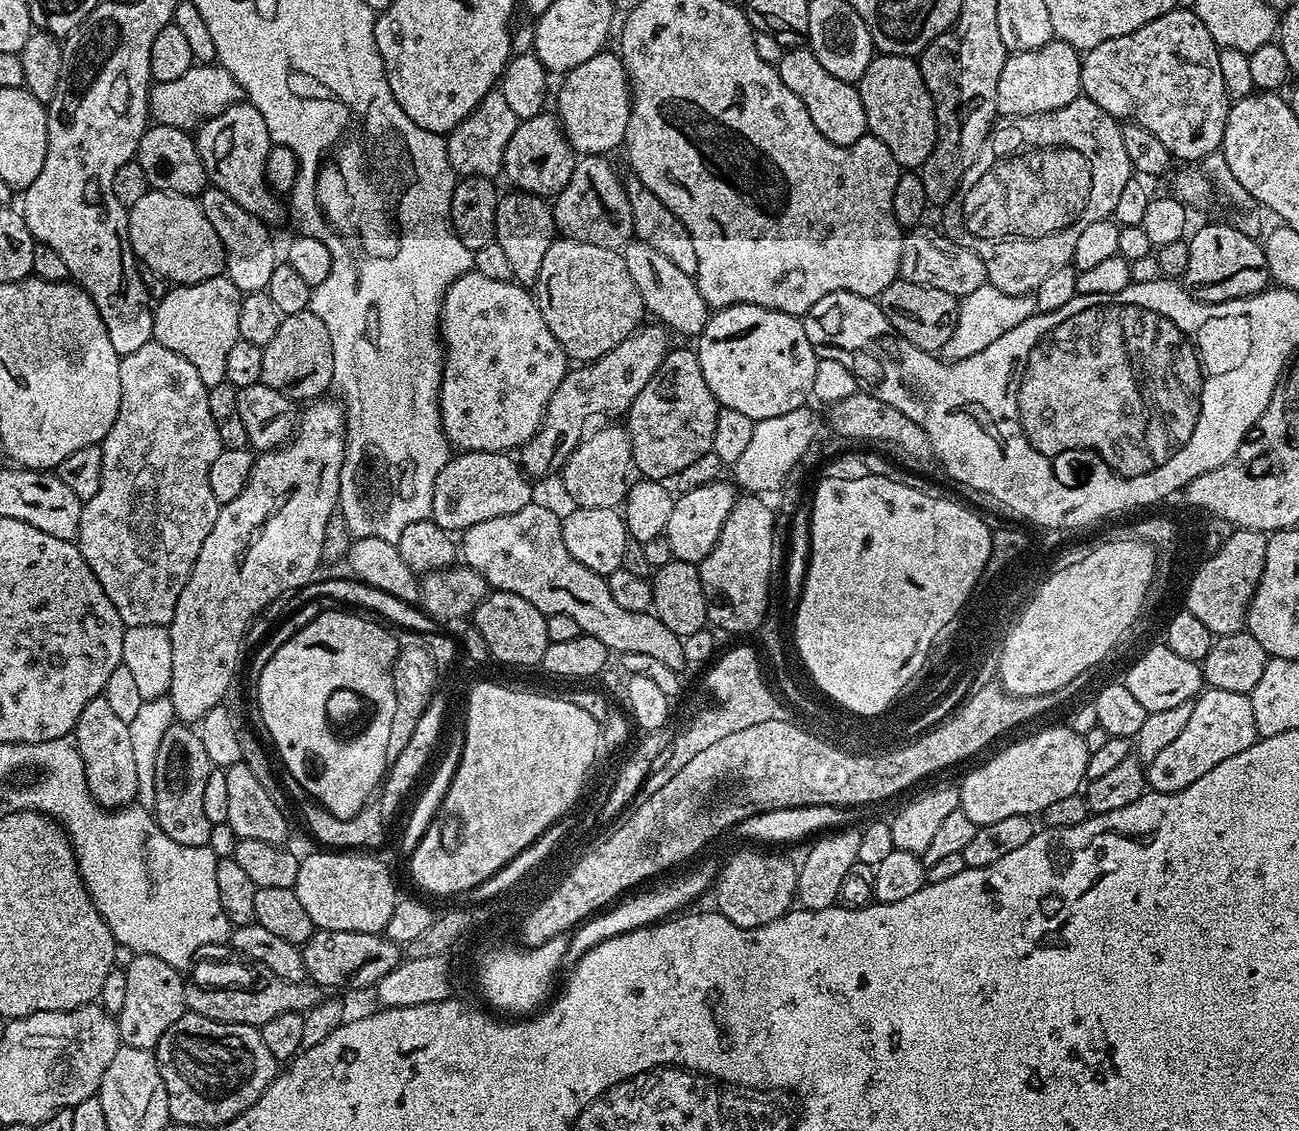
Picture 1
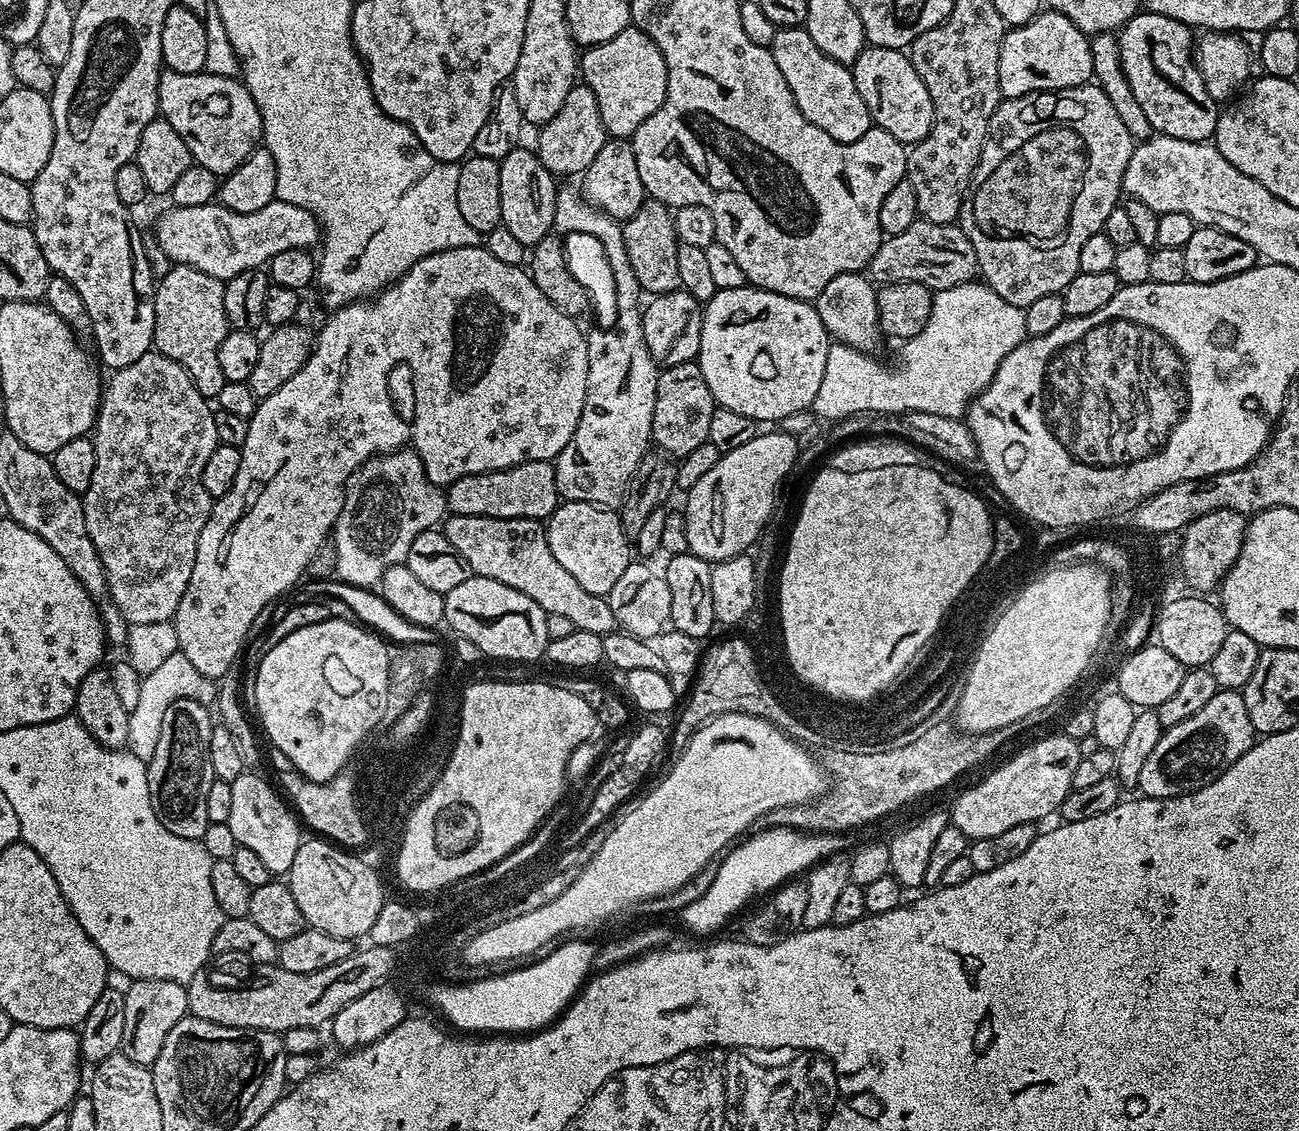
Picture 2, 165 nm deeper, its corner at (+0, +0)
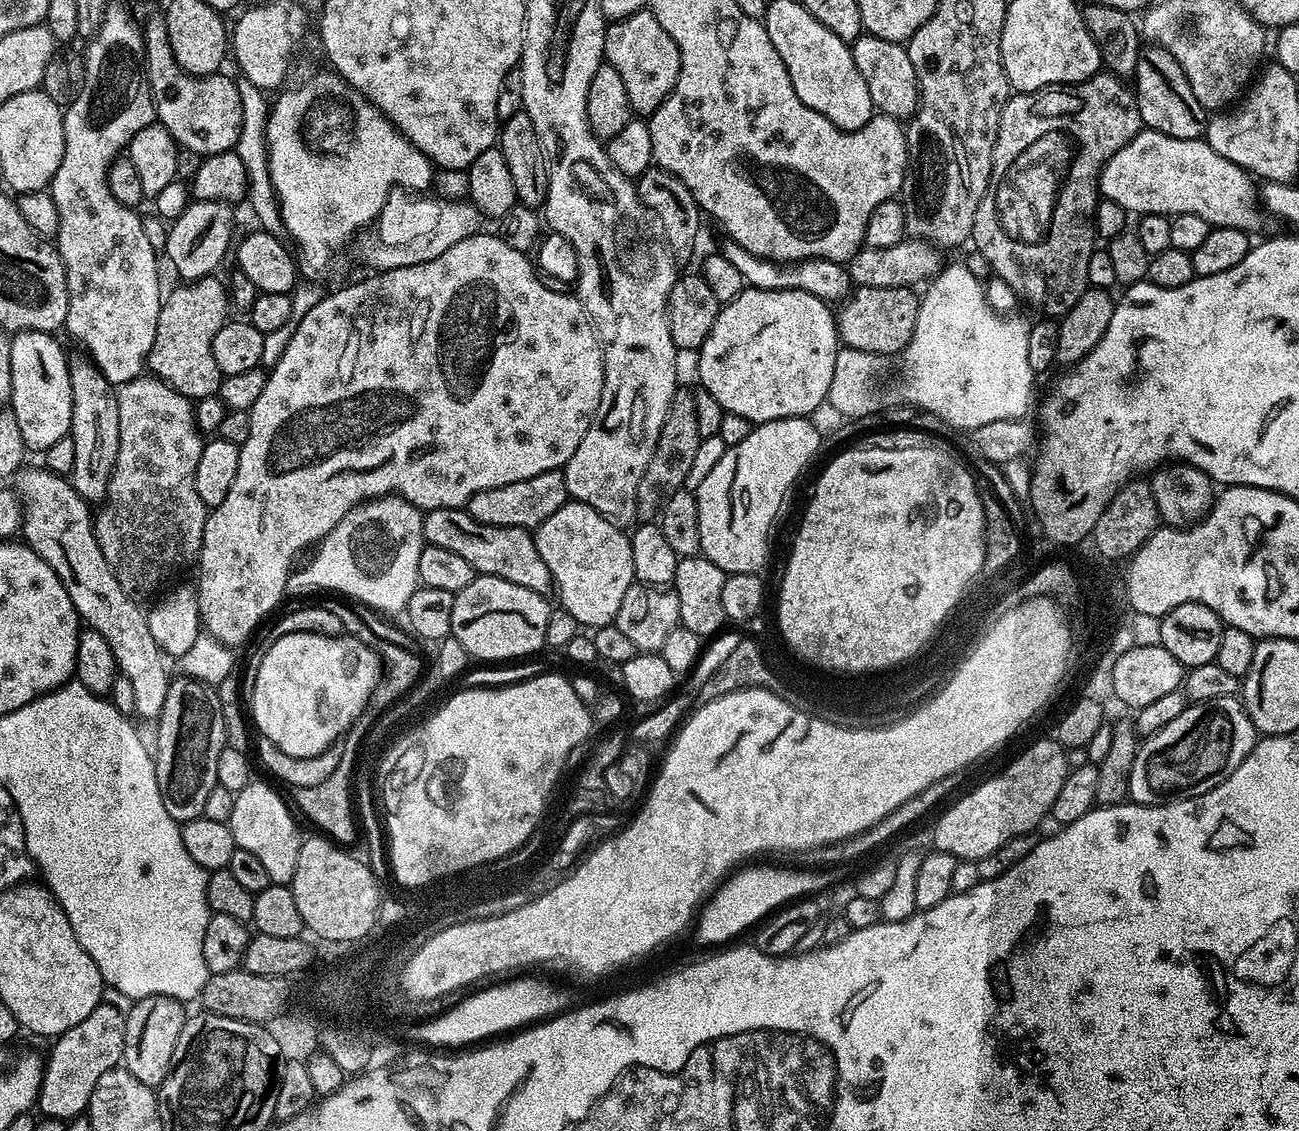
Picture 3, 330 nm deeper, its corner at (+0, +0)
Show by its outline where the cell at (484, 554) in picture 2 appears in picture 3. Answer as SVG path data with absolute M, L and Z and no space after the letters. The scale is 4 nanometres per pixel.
M439 508L424 512L424 539L428 544L442 546L442 550L450 550L453 554L466 558L466 562L470 562L473 573L506 578L506 582L514 582L514 586L526 586L526 590L534 590L542 597L547 597L553 591L552 575L550 570L546 570L546 562L542 562L542 554L538 554L536 537L529 529L486 526L470 518L470 514L464 508Z

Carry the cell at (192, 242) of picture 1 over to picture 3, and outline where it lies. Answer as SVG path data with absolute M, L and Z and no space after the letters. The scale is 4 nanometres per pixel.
M396 186L388 193L384 209L376 219L375 225L359 233L356 244L356 256L368 267L368 270L385 272L391 268L402 266L418 266L418 262L430 262L430 258L438 258L438 254L450 250L454 242L462 242L462 238L470 238L481 231L482 213L467 198L441 198L433 194L413 194L403 187Z

